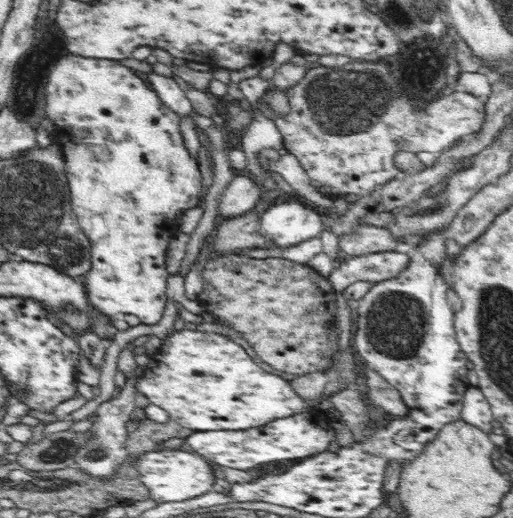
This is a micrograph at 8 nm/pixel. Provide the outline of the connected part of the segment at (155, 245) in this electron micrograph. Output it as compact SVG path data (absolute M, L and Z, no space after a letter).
M71 53L63 56L61 60L57 60L49 70L47 86L45 86L44 116L49 116L49 120L56 127L53 141L59 145L64 154L66 179L69 181L69 188L71 188L71 207L74 215L78 218L78 223L90 240L91 270L83 275L85 295L87 295L89 305L93 305L93 309L97 313L103 313L103 315L110 317L118 312L123 312L134 314L143 324L157 324L165 312L165 306L167 306L166 282L170 274L165 269L165 252L167 252L169 238L163 236L166 239L159 240L157 234L153 234L153 232L165 232L167 226L171 226L171 222L175 222L175 216L179 216L185 210L198 207L201 182L203 182L198 162L189 153L189 149L185 147L180 130L181 117L171 108L168 108L131 68L122 66L120 62L115 60L83 58Z

